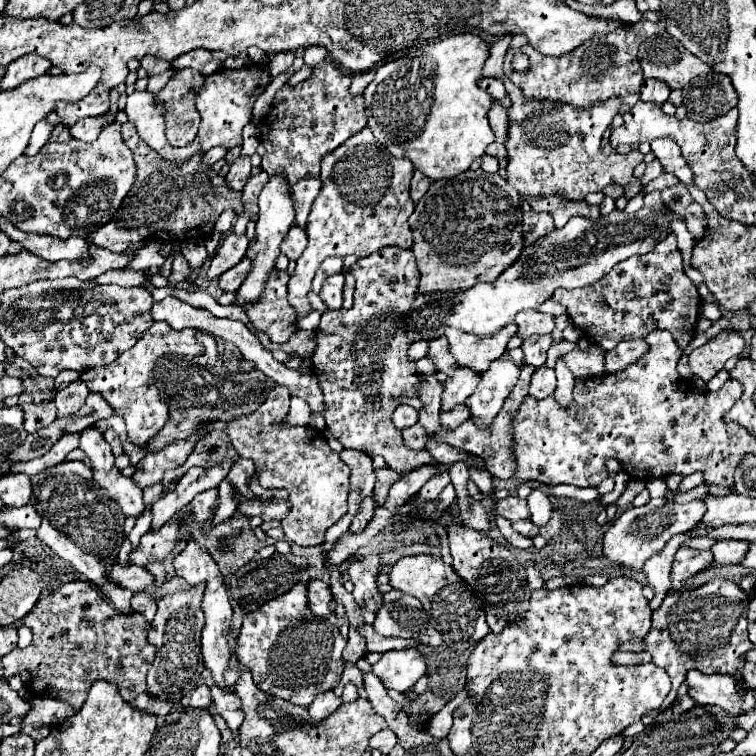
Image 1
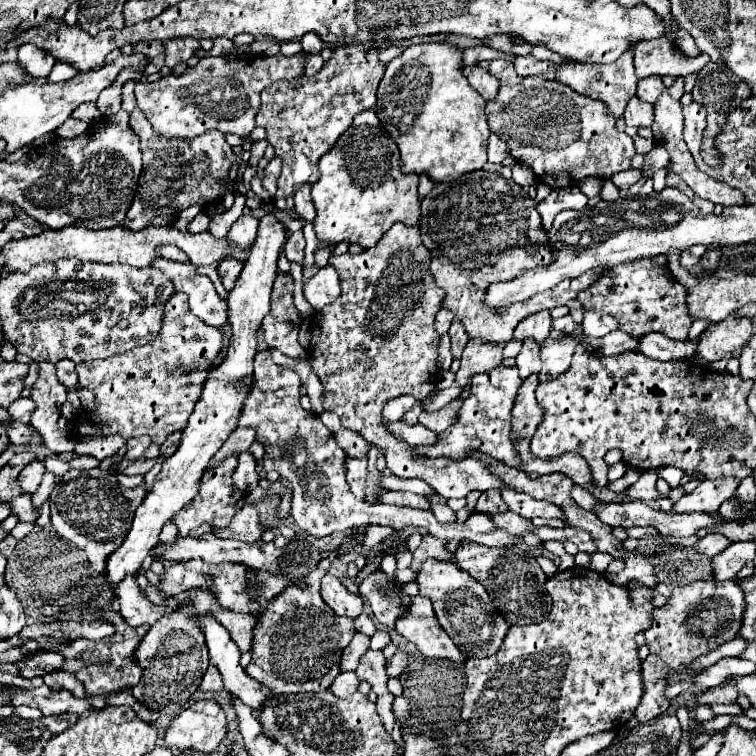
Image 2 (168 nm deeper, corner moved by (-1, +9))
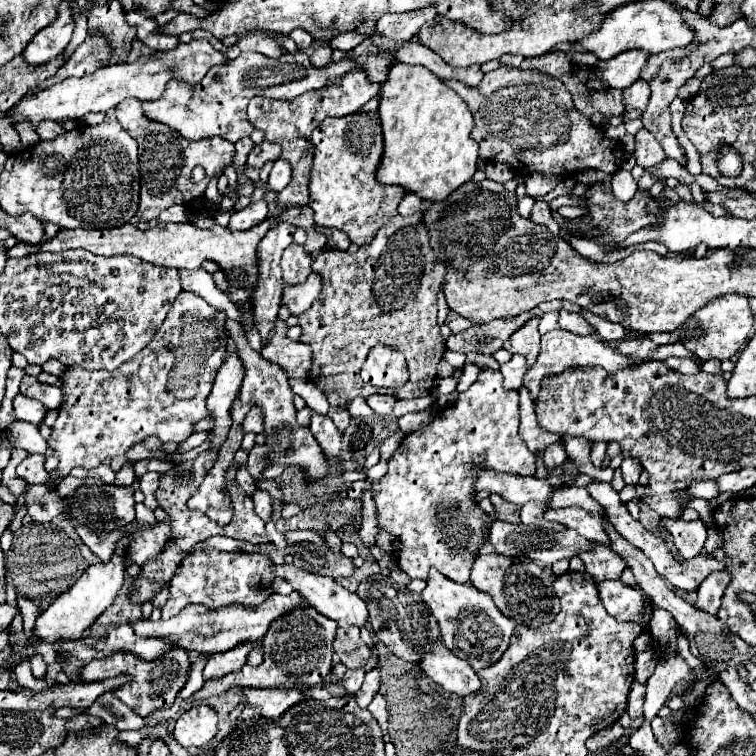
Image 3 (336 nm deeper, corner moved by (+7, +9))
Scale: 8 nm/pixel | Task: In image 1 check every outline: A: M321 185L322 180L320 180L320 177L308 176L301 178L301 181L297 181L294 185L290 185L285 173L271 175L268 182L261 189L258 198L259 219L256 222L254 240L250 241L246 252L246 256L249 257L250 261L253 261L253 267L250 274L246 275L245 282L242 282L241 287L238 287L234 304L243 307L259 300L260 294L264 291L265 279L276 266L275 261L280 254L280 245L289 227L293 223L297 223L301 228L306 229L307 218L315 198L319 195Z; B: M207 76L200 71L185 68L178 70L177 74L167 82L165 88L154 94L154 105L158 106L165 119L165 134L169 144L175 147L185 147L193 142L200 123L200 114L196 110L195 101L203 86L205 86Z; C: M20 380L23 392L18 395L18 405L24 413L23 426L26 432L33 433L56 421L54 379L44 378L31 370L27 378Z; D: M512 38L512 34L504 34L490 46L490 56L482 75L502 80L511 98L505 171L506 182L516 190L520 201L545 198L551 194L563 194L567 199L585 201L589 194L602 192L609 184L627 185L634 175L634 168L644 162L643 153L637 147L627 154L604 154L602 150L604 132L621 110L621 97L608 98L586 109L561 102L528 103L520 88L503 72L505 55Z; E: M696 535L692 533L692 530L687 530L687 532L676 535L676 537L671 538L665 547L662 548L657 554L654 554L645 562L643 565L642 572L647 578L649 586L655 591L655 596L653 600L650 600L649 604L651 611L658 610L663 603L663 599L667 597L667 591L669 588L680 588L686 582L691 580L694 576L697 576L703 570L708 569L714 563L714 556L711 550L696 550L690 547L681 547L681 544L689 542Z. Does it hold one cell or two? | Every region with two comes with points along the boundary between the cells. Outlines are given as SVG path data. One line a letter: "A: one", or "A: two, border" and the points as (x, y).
A: two, border (292, 185), (291, 197), (295, 212), (295, 222)
B: one
C: one
D: one
E: two, border (682, 547), (674, 554), (671, 562), (669, 581), (672, 586)

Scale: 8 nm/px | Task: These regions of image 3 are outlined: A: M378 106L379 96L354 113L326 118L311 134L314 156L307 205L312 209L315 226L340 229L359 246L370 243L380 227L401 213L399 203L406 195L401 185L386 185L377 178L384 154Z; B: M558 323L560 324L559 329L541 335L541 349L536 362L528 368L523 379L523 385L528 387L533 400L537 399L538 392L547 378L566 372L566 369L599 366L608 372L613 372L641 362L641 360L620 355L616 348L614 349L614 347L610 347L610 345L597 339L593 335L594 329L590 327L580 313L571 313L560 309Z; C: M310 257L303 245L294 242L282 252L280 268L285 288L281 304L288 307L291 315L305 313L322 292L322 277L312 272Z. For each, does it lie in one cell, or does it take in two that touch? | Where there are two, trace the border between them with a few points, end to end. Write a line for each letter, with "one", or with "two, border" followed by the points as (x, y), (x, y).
A: one
B: two, border (559, 329), (570, 330), (578, 334), (592, 334)
C: two, border (311, 271), (301, 283), (287, 284), (285, 286)

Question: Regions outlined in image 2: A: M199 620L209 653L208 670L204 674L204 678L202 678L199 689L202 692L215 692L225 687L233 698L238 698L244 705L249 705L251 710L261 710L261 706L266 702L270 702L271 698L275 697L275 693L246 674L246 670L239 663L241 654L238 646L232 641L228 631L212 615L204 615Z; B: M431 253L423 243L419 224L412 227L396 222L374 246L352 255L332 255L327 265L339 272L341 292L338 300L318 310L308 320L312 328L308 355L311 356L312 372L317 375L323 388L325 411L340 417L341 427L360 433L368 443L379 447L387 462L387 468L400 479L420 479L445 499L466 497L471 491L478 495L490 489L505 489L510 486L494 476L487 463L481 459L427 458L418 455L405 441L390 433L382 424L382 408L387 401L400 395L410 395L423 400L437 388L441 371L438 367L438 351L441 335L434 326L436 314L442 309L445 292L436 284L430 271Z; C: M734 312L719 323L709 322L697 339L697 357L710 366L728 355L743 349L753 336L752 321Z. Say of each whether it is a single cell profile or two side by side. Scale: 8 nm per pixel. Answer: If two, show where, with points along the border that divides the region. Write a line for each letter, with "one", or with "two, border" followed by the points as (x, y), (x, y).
A: two, border (209, 665), (212, 664), (217, 669), (222, 677), (222, 684), (224, 686)
B: one
C: one

